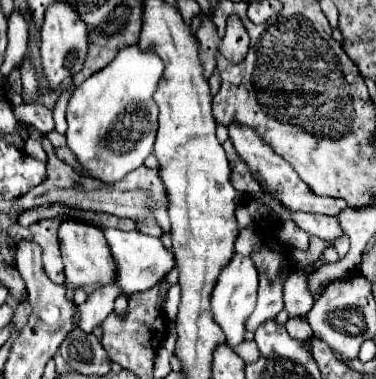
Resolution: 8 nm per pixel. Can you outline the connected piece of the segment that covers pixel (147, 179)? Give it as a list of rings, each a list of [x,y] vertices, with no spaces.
[[[42,137],[42,147],[48,153],[46,181],[20,197],[20,201],[16,203],[18,211],[28,211],[28,209],[34,209],[34,207],[40,207],[40,205],[62,203],[62,205],[74,207],[74,209],[102,211],[102,213],[112,213],[116,217],[128,217],[128,219],[146,219],[146,215],[152,215],[160,223],[164,233],[170,231],[168,211],[166,211],[166,191],[162,187],[162,181],[160,181],[156,169],[148,169],[148,167],[142,165],[142,167],[138,167],[136,171],[132,171],[130,175],[126,175],[126,179],[122,179],[118,183],[98,183],[96,179],[78,175],[70,165],[60,161],[52,151],[54,147],[44,137]]]

